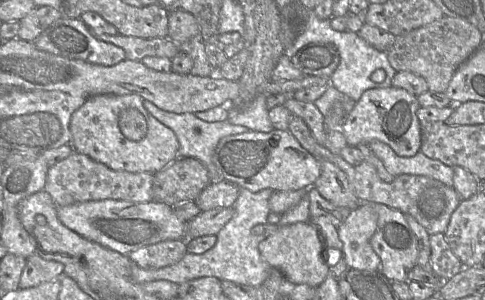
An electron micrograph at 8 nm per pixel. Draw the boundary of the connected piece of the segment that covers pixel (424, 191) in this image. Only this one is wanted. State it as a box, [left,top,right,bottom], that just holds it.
[287,115,462,235]

